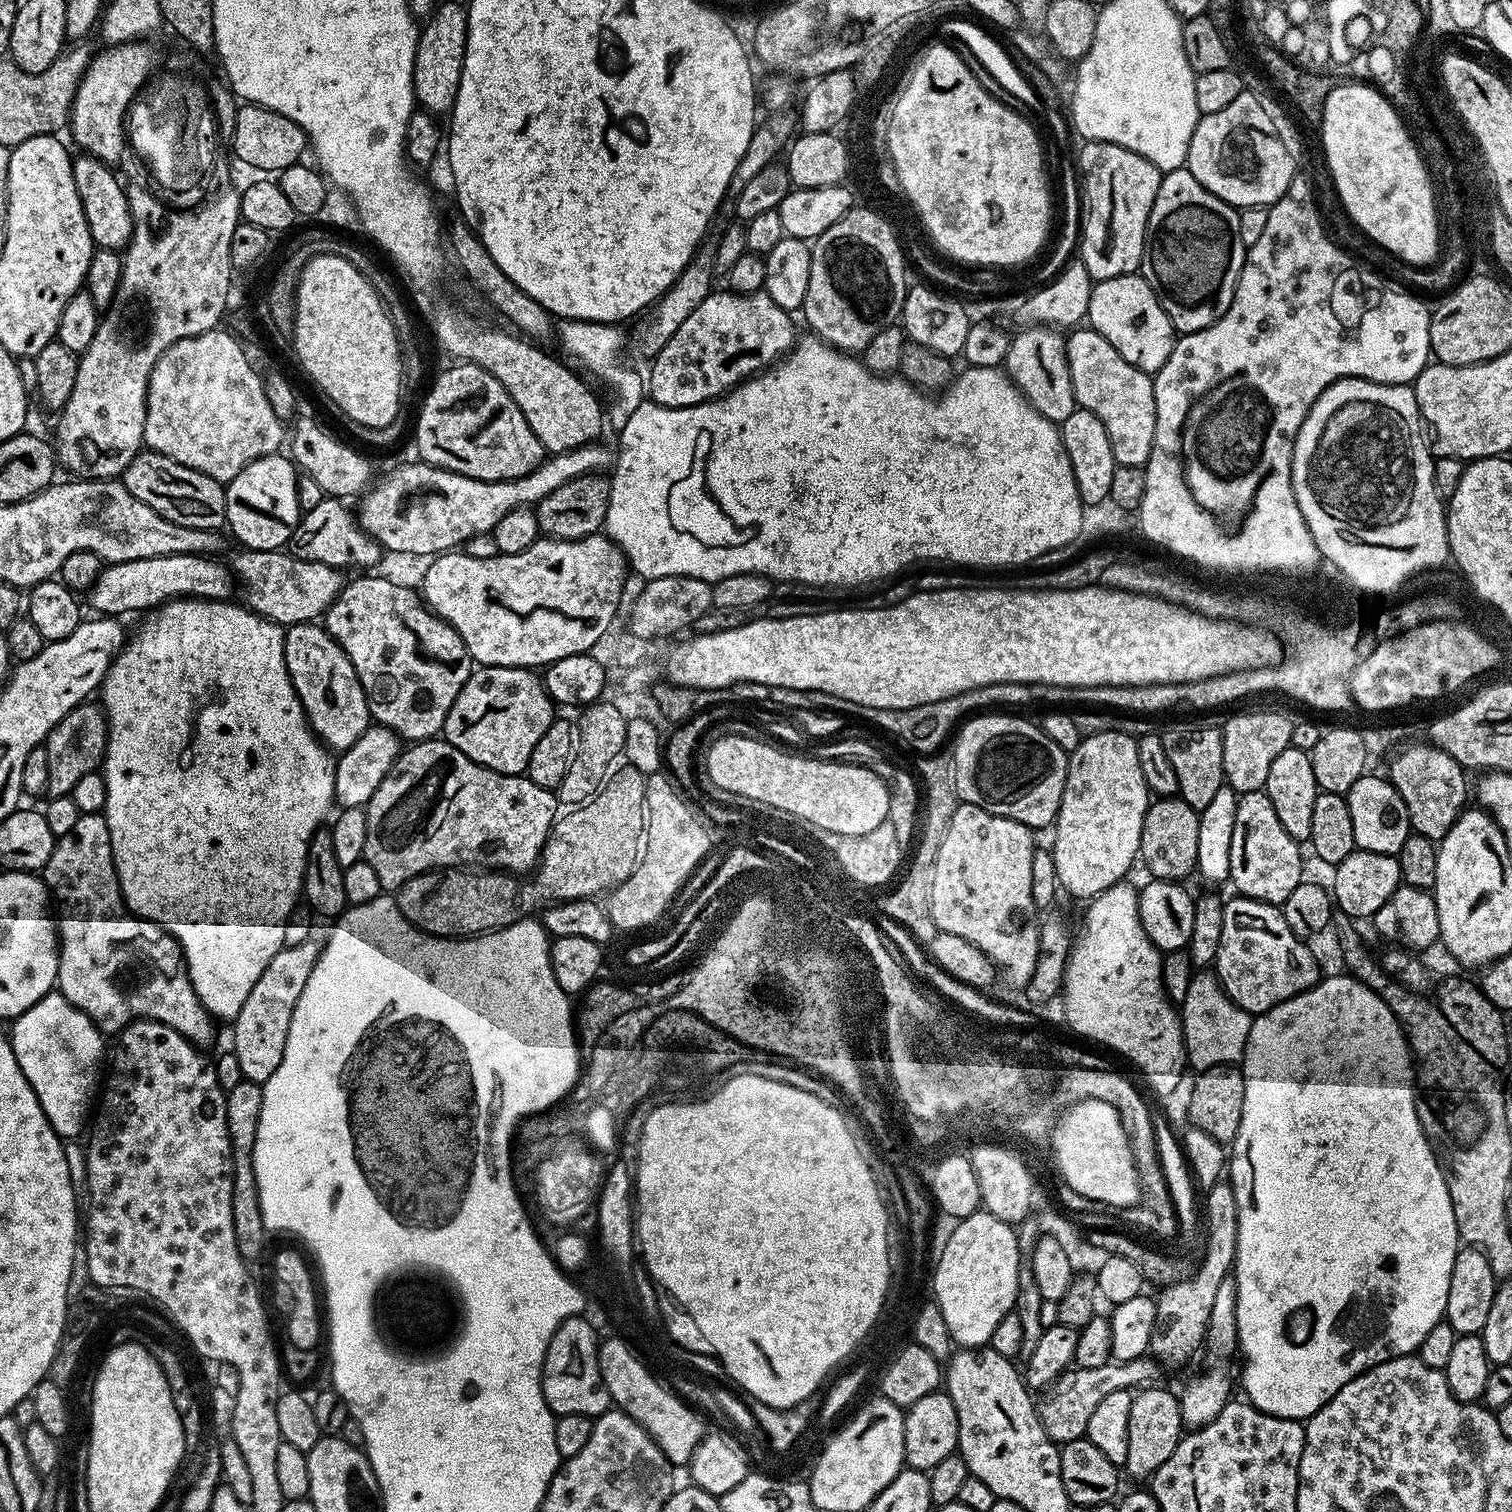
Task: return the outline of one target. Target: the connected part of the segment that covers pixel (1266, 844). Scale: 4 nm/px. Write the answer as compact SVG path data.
M1245 792L1237 799L1228 874L1230 884L1236 887L1239 895L1267 904L1283 905L1284 900L1290 898L1290 890L1302 882L1300 848L1301 845L1286 834L1286 826L1278 822L1278 814L1274 814L1274 806L1265 792Z

